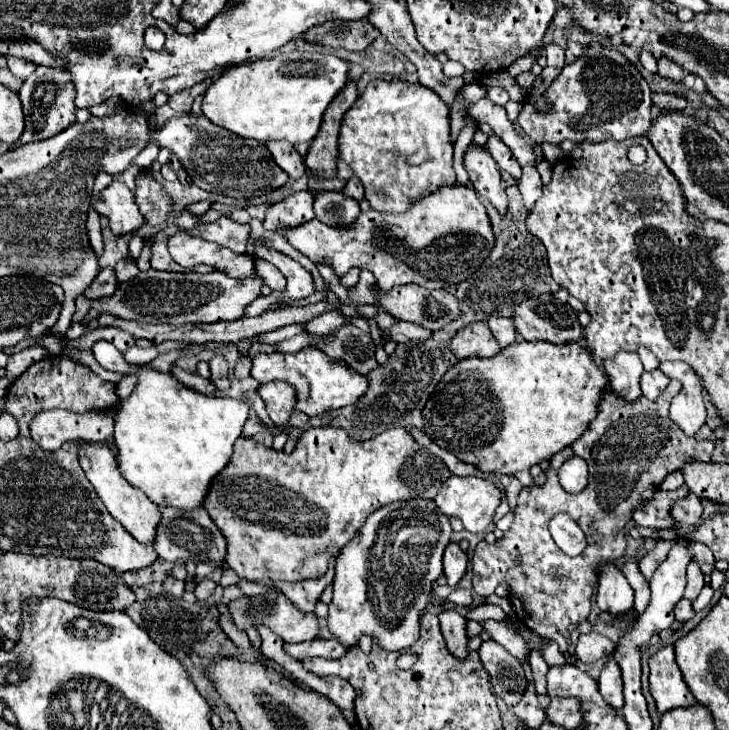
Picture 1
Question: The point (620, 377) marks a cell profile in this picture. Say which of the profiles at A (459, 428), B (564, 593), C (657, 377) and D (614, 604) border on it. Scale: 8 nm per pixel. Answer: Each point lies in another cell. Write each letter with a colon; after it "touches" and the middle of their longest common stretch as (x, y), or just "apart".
A: touches (605, 374)
B: touches (621, 396)
C: touches (639, 383)
D: apart

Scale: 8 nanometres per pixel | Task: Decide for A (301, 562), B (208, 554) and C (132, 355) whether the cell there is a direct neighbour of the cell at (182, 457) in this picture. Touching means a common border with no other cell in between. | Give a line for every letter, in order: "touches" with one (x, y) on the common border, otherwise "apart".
A: touches (221, 471)
B: touches (181, 509)
C: touches (130, 362)

